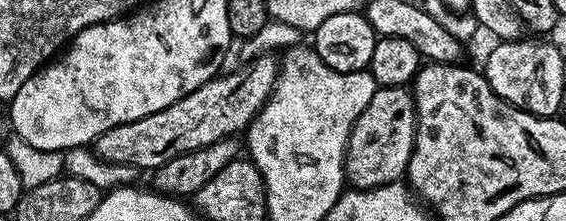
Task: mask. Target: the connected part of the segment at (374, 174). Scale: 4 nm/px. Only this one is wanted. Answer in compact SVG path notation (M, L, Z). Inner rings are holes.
M378 86L375 96L359 112L359 120L351 128L351 136L347 140L345 149L345 180L352 189L374 190L388 182L396 182L406 177L411 152L415 144L415 132L417 131L417 109L413 92L409 86Z

